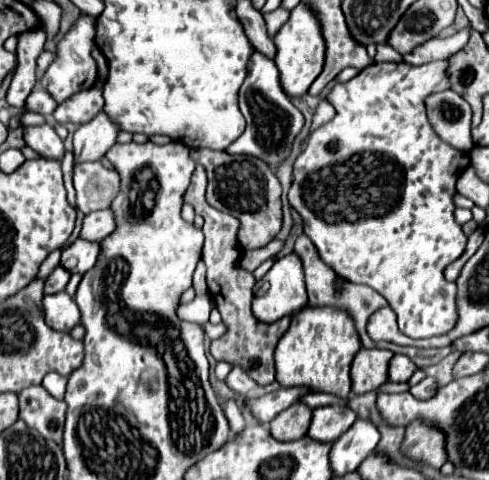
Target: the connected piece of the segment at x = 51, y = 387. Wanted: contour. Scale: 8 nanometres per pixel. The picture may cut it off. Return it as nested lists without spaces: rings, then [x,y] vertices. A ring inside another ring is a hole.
[[[48,373],[44,379],[42,379],[42,385],[44,389],[56,397],[56,399],[64,399],[64,391],[66,391],[66,377],[58,375],[58,373]]]

